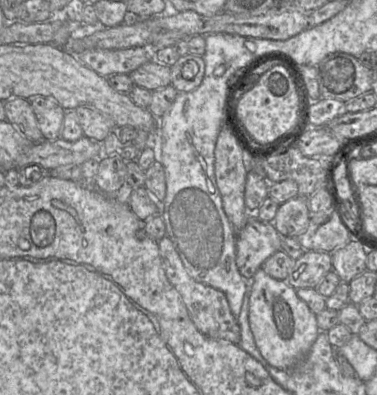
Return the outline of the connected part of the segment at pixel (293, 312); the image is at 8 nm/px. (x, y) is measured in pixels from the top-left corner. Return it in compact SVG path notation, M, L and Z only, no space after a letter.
M258 269L251 279L249 325L255 344L265 360L280 370L291 370L308 354L320 329L316 314L299 299L296 289L285 280L277 280Z

